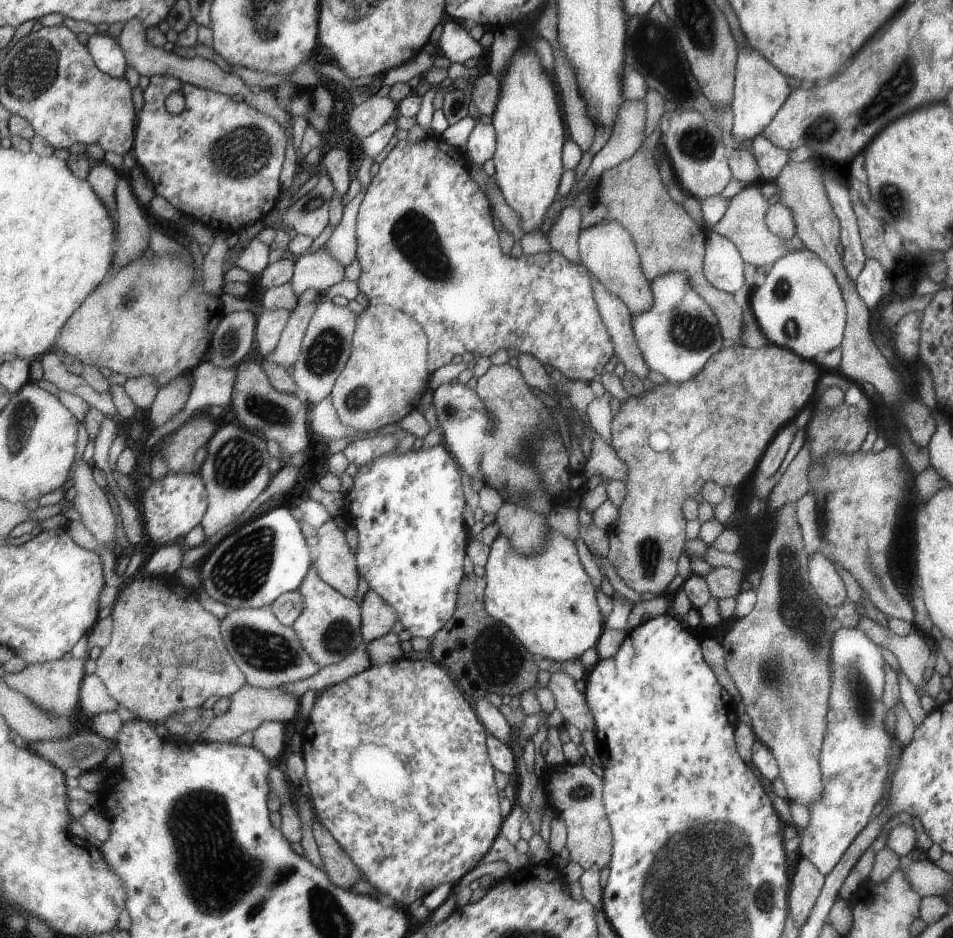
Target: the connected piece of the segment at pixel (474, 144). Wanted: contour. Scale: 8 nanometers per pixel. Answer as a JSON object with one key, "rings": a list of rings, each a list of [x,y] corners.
{"rings":[[[479,122],[468,137],[465,149],[472,163],[482,165],[493,158],[497,148],[497,130],[492,124]]]}

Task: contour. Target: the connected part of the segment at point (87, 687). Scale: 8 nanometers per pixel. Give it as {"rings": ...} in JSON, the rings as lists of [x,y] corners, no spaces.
{"rings":[[[97,672],[86,675],[81,698],[82,711],[90,712],[90,714],[96,715],[102,714],[102,712],[110,712],[117,715],[120,708],[120,702],[112,696],[108,686]]]}

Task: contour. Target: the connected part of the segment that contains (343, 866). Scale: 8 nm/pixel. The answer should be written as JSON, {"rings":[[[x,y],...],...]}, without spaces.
{"rings":[[[316,816],[312,822],[312,834],[316,839],[331,882],[344,890],[351,889],[362,877],[361,870],[358,870],[358,866],[354,864],[350,855],[346,854],[342,845]]]}

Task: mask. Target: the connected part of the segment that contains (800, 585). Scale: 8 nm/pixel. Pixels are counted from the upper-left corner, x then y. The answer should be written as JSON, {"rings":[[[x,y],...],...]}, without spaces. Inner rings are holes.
{"rings":[[[790,500],[790,502],[786,502],[786,504],[780,507],[780,510],[774,513],[771,531],[767,537],[764,566],[762,566],[762,576],[757,592],[756,604],[750,614],[747,614],[744,618],[737,618],[736,622],[732,624],[732,628],[726,632],[721,645],[725,650],[726,668],[732,675],[736,688],[740,691],[740,698],[744,706],[746,706],[748,716],[752,719],[751,728],[754,731],[755,738],[760,740],[772,752],[772,756],[778,762],[781,771],[779,776],[784,780],[786,790],[788,790],[788,802],[808,807],[810,804],[816,804],[816,802],[820,802],[824,798],[825,782],[822,780],[821,750],[822,742],[824,742],[826,736],[826,714],[829,714],[830,686],[833,686],[833,667],[830,666],[830,650],[833,646],[834,632],[836,632],[839,624],[836,622],[835,609],[826,606],[820,599],[820,596],[818,596],[817,591],[812,587],[812,584],[810,584],[810,576],[808,576],[809,557],[806,551],[804,551],[802,532],[800,524],[798,524],[798,518],[796,517],[797,511],[796,501]]]}

